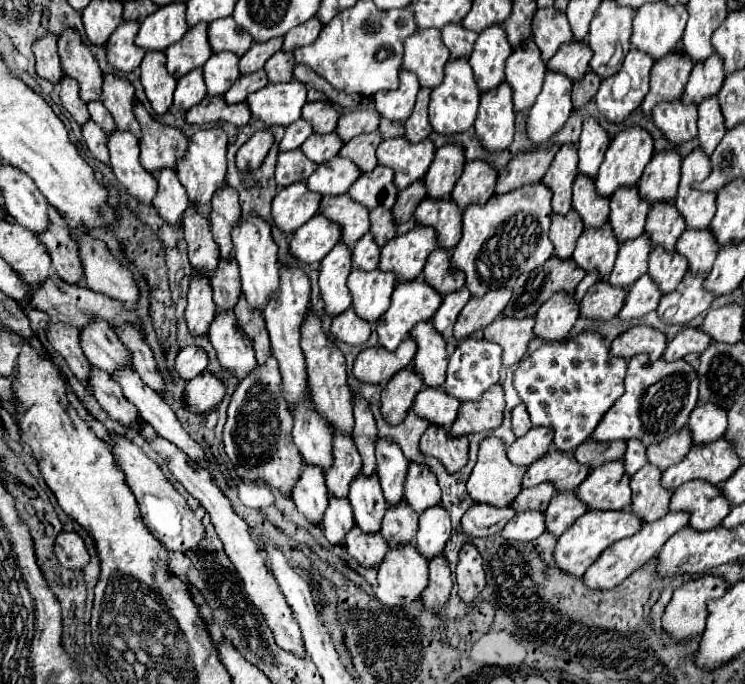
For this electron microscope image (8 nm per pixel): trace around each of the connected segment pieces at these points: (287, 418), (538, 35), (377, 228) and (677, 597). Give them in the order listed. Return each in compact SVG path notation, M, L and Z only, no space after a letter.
M270 355L266 363L254 365L250 375L242 379L240 385L236 387L228 407L228 421L224 425L224 447L226 447L226 455L236 465L236 473L242 479L246 481L258 479L280 489L286 495L292 493L292 485L296 483L296 477L300 475L300 469L302 469L302 457L292 441L292 413L288 409L288 403L282 397L282 375L274 355Z
M544 7L536 11L532 19L532 35L546 63L556 55L560 45L572 39L572 31L566 15L554 7Z
M386 207L372 209L372 211L370 211L370 223L372 223L370 231L372 231L372 235L374 235L374 239L376 239L376 243L378 243L380 247L384 247L384 245L390 241L390 237L396 235L398 225L396 225L396 221L392 219L392 211L386 209Z
M704 575L692 579L674 591L672 601L664 613L664 629L680 641L680 637L694 637L704 631L708 619L708 601L718 599L728 589L724 577Z

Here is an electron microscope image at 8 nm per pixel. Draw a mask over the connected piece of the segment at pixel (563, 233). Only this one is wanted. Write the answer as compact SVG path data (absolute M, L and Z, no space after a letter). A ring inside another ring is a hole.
M570 209L566 215L552 215L552 227L550 227L550 239L554 243L554 253L560 259L568 259L574 253L576 241L580 237L584 229L582 217L578 215L578 211Z

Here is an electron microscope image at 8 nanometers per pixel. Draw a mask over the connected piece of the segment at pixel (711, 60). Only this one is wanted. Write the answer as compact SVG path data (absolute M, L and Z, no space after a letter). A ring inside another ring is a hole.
M712 53L708 57L708 61L696 63L692 73L690 73L684 95L682 95L684 103L696 103L698 105L708 95L716 95L720 91L724 77L726 77L724 61L720 59L720 55Z

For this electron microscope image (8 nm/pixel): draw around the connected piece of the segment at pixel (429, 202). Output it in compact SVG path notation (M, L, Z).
M424 197L414 213L420 225L432 225L438 231L438 245L454 249L462 237L462 211L452 199Z

